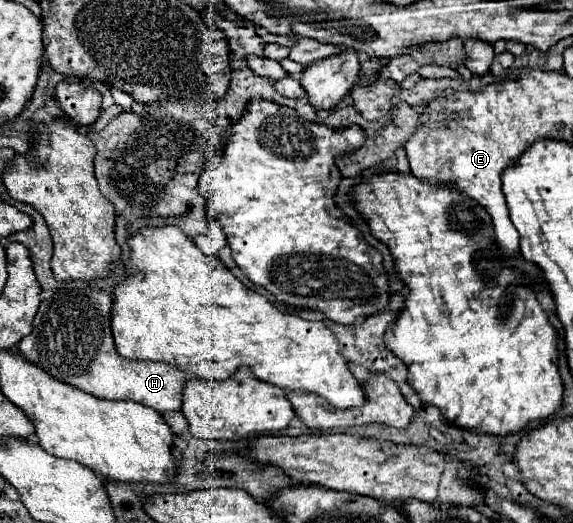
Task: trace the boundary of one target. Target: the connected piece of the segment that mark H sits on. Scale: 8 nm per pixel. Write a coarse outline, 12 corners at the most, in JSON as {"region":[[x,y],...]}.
{"region":[[68,285],[18,343],[94,397],[180,411],[186,373],[116,353],[108,291]]}

